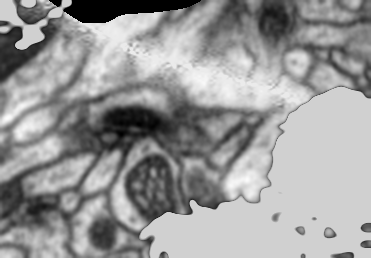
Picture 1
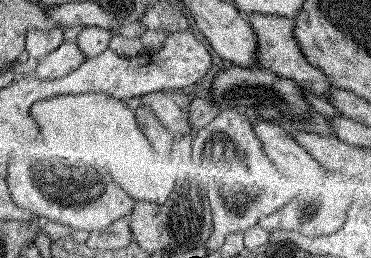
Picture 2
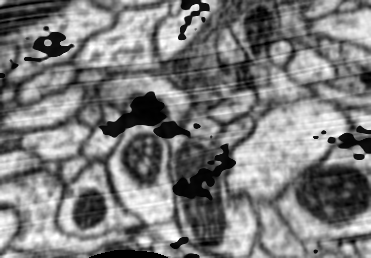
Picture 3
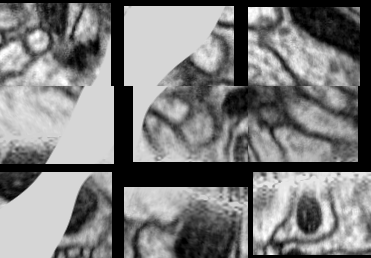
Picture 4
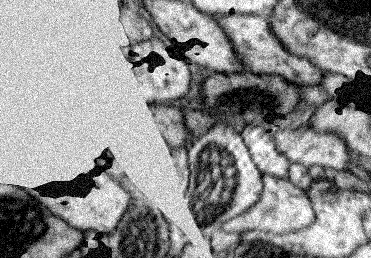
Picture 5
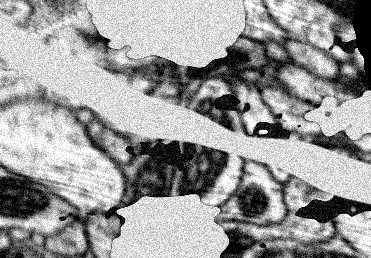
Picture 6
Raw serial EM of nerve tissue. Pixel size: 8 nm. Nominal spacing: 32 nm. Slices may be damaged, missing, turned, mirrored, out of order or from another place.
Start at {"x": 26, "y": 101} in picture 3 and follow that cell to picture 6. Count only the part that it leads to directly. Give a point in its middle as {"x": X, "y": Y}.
{"x": 311, "y": 58}

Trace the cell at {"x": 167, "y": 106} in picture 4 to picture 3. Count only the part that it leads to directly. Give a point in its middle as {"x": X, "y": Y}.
{"x": 242, "y": 101}

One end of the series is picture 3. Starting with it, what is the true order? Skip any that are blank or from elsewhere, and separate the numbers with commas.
3, 4, 6, 1, 2, 5

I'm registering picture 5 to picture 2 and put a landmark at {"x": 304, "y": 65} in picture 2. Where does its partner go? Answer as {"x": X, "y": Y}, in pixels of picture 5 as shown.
{"x": 285, "y": 58}

